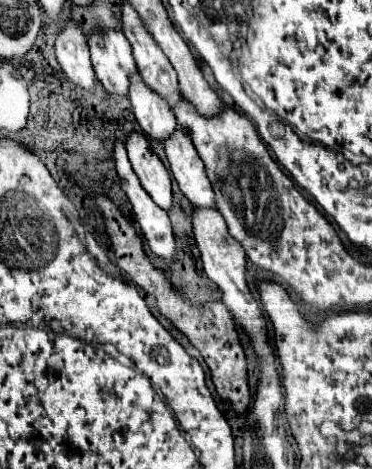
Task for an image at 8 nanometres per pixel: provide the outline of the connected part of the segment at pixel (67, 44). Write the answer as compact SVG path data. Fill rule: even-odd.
M67 22L61 28L61 32L57 34L57 42L55 42L55 54L69 82L89 92L95 90L97 78L95 78L93 64L89 58L87 38L83 36L77 24Z

